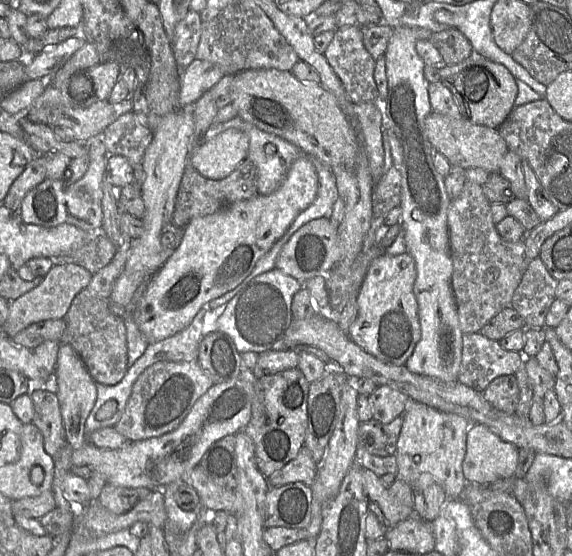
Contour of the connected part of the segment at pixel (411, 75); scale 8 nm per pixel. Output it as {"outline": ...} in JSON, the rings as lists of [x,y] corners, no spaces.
{"outline":[[[402,25],[394,27],[384,54],[388,82],[387,97],[380,103],[382,130],[385,127],[391,129],[402,147],[403,158],[399,168],[401,174],[401,201],[399,204],[402,209],[401,227],[405,234],[406,252],[413,257],[417,272],[413,292],[418,304],[421,338],[405,366],[412,373],[429,376],[444,382],[453,382],[458,380],[461,366],[463,333],[459,326],[457,306],[451,287],[453,263],[447,225],[447,214],[451,199],[446,191],[444,177],[439,174],[433,164],[432,145],[424,129],[424,120],[432,112],[428,95],[430,83],[424,77],[425,63],[416,51],[416,43],[414,28]]]}

